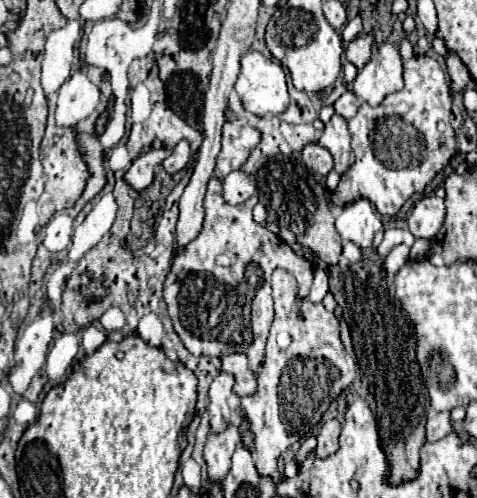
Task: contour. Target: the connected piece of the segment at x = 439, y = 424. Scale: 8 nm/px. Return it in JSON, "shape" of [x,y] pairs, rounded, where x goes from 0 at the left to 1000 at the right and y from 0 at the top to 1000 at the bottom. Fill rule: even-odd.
{"shape":[[[918,827],[918,831],[906,831],[897,839],[897,851],[893,851],[893,884],[910,888],[910,884],[922,884],[922,880],[939,876],[943,867],[948,867],[943,827]]]}

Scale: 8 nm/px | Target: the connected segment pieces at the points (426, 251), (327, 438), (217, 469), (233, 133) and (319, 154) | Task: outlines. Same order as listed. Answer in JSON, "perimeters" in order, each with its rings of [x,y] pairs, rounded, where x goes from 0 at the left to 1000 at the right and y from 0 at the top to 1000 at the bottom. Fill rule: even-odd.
{"perimeters":[[[[872,482],[860,498],[860,522],[889,522],[901,514],[901,482]]],[[[709,843],[683,847],[675,855],[675,863],[671,863],[671,871],[667,871],[662,920],[688,920],[692,912],[700,912],[713,900],[709,880],[713,880],[713,851],[709,851]]],[[[478,851],[470,867],[440,871],[432,900],[428,900],[428,924],[436,932],[436,960],[449,968],[465,968],[470,956],[482,944],[482,916],[495,904],[499,888],[499,855]]],[[[474,221],[474,253],[465,273],[465,305],[453,321],[449,353],[474,357],[486,341],[499,341],[524,305],[545,285],[545,265],[528,253],[520,253],[516,241],[499,237],[486,221]]],[[[646,289],[646,293],[637,293],[633,317],[637,317],[637,329],[654,345],[662,345],[671,353],[688,353],[688,345],[700,337],[696,309],[683,297],[675,297],[671,289]]]]}

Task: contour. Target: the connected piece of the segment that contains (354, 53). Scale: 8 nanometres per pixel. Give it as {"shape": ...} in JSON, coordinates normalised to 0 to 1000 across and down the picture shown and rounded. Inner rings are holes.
{"shape":[[[759,64],[751,68],[725,96],[725,116],[755,141],[780,112],[780,92],[784,92],[784,68],[788,64]]]}

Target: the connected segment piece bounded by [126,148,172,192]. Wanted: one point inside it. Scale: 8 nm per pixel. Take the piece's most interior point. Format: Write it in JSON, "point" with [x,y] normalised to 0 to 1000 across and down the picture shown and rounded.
{"point":[296,347]}

